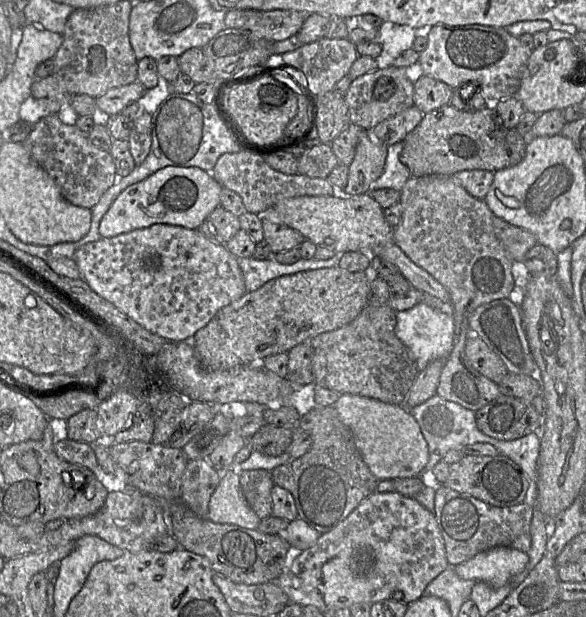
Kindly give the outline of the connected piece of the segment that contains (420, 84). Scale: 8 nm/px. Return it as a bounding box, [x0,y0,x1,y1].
[414,75,454,114]

